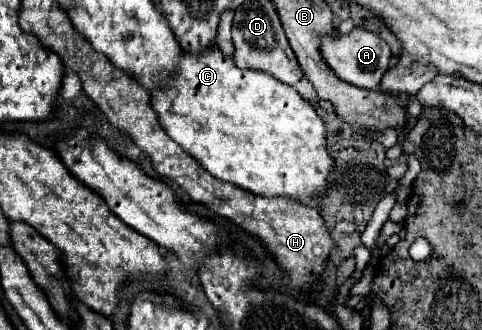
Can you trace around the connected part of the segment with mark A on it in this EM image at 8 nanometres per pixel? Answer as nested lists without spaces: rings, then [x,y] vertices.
[[[355,26],[349,34],[341,34],[339,30],[335,30],[333,34],[321,34],[319,52],[337,78],[359,88],[369,88],[369,90],[377,90],[391,60],[389,46],[377,34],[359,26]]]

